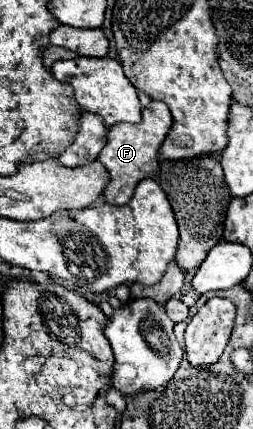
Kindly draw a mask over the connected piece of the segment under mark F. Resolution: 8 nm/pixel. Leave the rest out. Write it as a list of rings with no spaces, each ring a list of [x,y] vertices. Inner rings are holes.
[[[152,100],[148,108],[142,110],[142,122],[138,124],[114,124],[108,130],[108,142],[98,154],[98,160],[106,166],[110,182],[104,188],[104,198],[108,204],[124,206],[130,202],[134,188],[140,180],[158,174],[158,150],[172,126],[172,114],[164,102]]]

